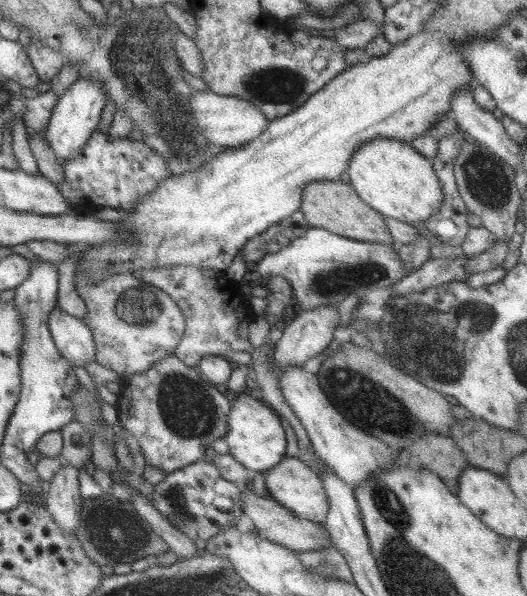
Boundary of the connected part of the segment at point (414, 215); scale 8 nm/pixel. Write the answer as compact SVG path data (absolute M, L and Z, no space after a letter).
M374 139L360 145L352 153L345 173L349 175L349 184L356 191L359 199L378 211L383 217L391 217L416 228L422 228L423 223L435 215L441 207L444 195L430 160L420 155L409 142L404 140Z

